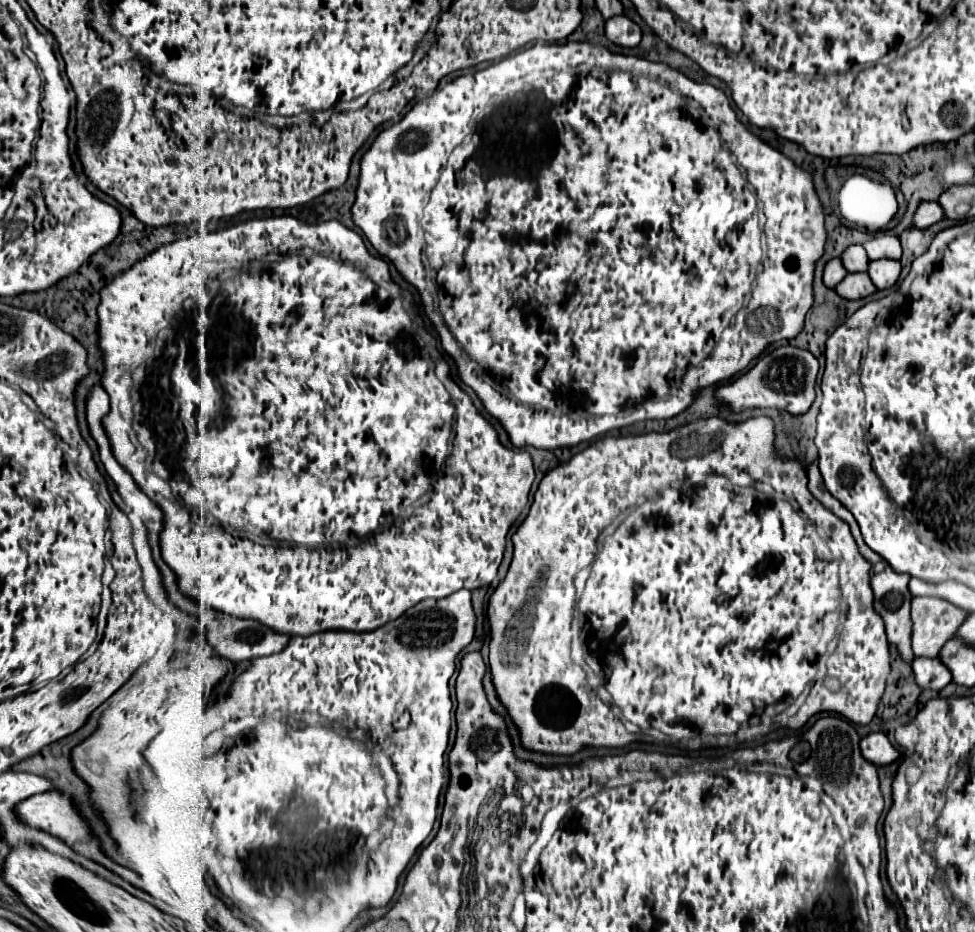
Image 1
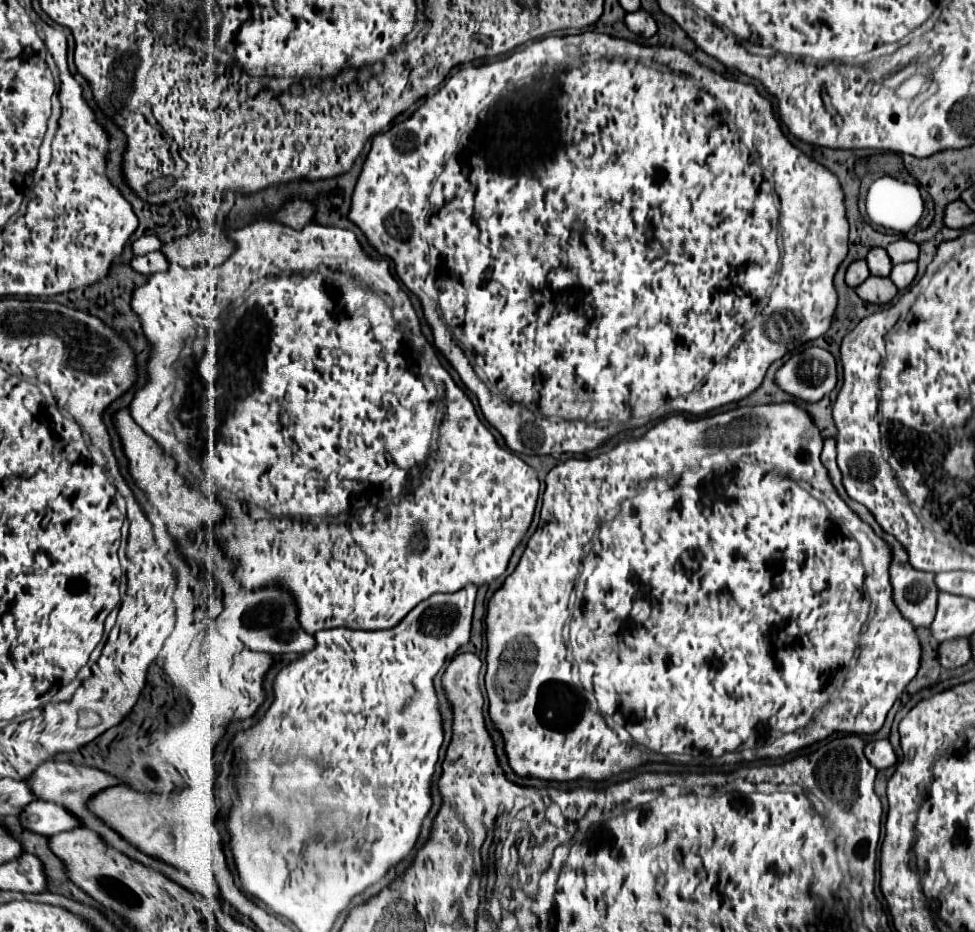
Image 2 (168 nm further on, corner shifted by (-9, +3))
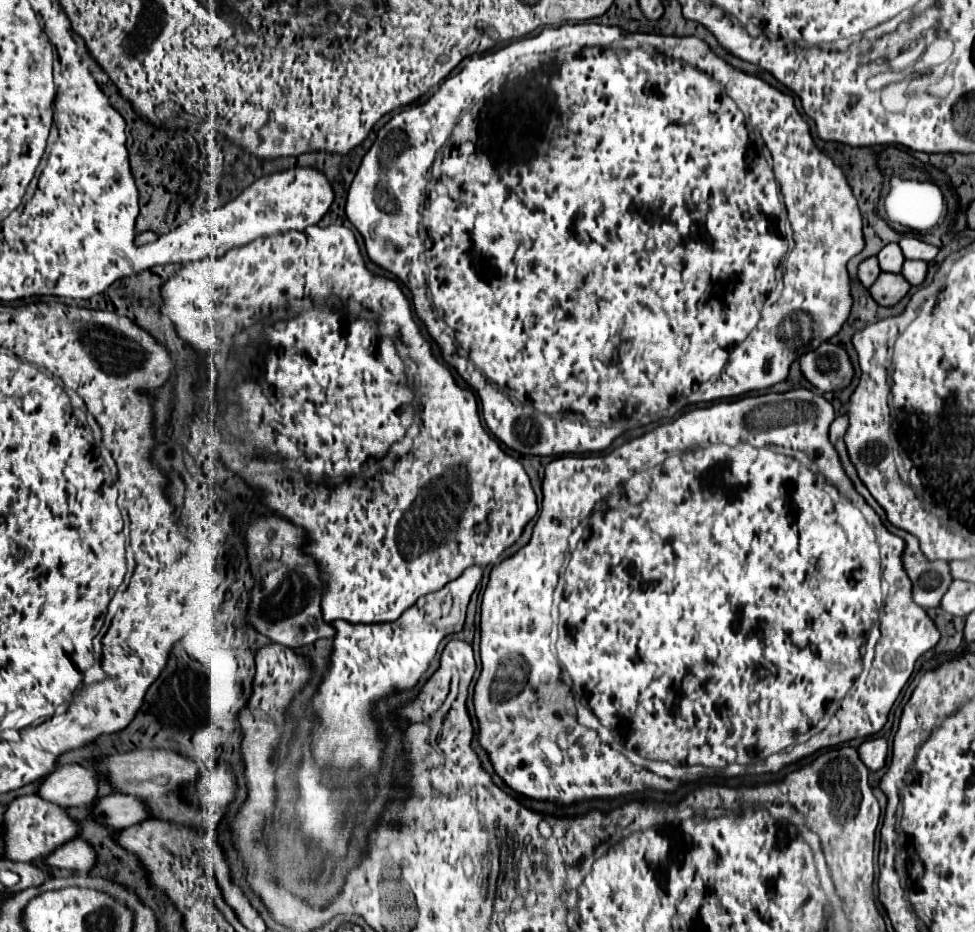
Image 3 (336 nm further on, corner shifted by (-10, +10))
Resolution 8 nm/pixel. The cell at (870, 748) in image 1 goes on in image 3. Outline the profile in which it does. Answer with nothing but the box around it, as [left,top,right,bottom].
[858,738,886,770]

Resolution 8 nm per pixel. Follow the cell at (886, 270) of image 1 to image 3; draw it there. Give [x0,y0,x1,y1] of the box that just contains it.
[902,260,928,286]

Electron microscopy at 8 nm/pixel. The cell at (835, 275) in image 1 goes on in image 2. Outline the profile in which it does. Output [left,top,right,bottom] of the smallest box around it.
[845,259,869,287]

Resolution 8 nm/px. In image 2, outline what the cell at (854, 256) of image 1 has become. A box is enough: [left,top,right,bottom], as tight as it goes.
[865,247,893,277]

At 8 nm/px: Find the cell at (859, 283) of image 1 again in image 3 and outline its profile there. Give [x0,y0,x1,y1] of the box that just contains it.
[870,272,910,306]

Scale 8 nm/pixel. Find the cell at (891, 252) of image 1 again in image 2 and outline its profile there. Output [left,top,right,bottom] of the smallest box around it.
[885,237,919,263]

